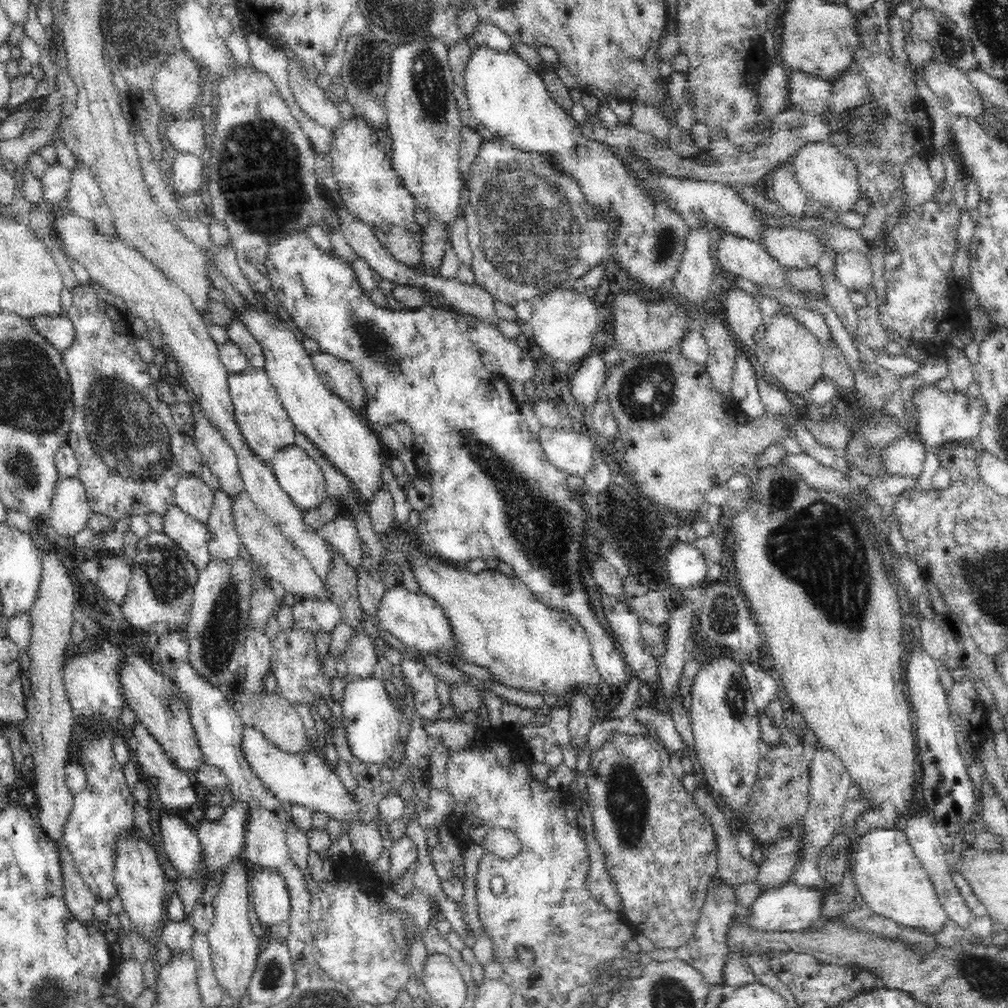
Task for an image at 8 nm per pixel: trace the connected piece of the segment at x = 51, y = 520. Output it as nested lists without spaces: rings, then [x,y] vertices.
[[[79,477],[58,479],[51,509],[46,520],[54,530],[71,539],[86,528],[93,510],[89,507],[86,487]]]

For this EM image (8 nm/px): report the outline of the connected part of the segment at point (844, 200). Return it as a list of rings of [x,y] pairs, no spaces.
[[[832,141],[807,144],[792,158],[792,170],[799,185],[808,195],[826,207],[842,212],[854,212],[860,196],[857,160],[846,156]]]

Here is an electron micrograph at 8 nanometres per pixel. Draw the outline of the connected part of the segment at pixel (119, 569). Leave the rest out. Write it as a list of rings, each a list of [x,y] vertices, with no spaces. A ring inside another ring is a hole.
[[[112,554],[102,557],[99,570],[99,588],[105,598],[112,600],[118,608],[125,605],[130,581],[133,579],[132,563],[125,557]]]

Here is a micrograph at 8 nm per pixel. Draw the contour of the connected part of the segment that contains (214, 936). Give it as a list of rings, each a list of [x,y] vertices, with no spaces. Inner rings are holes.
[[[235,860],[226,868],[228,868],[228,876],[224,888],[213,900],[214,920],[206,935],[210,946],[214,979],[222,989],[223,997],[234,1000],[234,1005],[241,1007],[248,1001],[249,984],[256,965],[258,944],[249,913],[251,903],[247,892],[248,870],[241,860]]]

